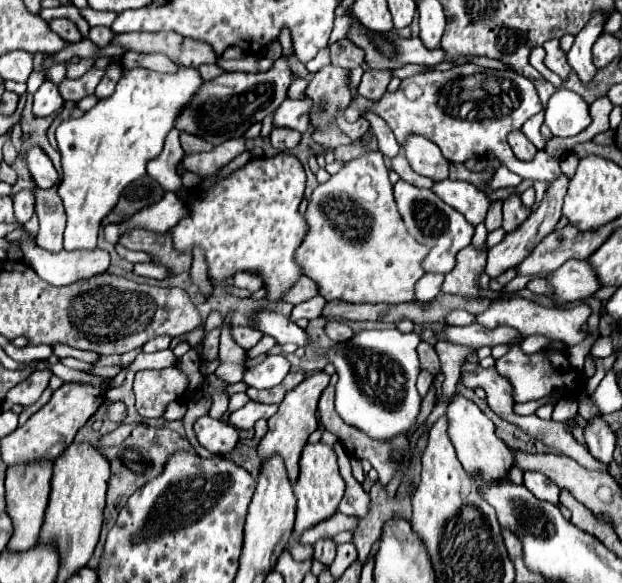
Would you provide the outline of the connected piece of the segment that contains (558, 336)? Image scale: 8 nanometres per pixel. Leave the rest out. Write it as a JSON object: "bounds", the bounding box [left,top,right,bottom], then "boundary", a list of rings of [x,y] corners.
{"bounds":[477,296,592,346],"boundary":[[[509,296],[509,298],[495,298],[491,302],[491,306],[477,316],[477,320],[487,326],[487,328],[497,328],[497,326],[511,326],[511,328],[517,328],[523,336],[531,336],[531,334],[541,334],[541,336],[547,336],[551,340],[557,340],[557,342],[565,342],[567,346],[575,346],[582,342],[587,332],[581,330],[581,326],[587,323],[592,310],[586,304],[581,306],[575,306],[571,310],[561,310],[561,308],[547,308],[547,306],[541,306],[529,298],[523,298],[523,296]]]}

